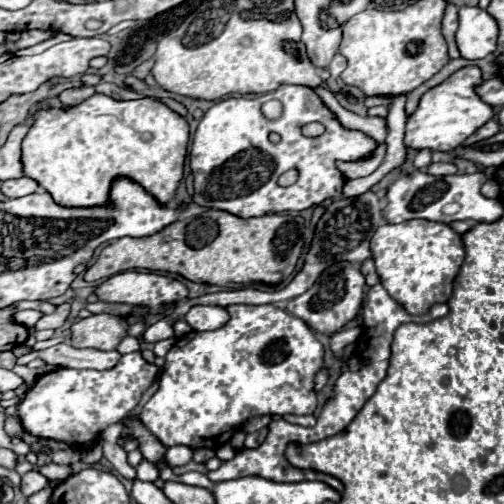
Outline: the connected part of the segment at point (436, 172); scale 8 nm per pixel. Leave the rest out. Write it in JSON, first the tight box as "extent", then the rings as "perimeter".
{"extent":[426,162,456,176],"perimeter":[[[432,162],[426,168],[426,172],[432,174],[432,176],[446,176],[446,174],[454,174],[456,172],[456,166],[452,162]]]}

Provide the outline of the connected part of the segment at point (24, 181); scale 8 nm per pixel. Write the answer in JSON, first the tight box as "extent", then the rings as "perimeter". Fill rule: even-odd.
{"extent":[2,176,42,198],"perimeter":[[[22,176],[22,178],[10,178],[10,180],[4,180],[2,182],[2,192],[8,196],[8,198],[18,198],[18,196],[26,196],[26,194],[32,194],[34,190],[42,190],[42,186],[28,178],[28,176]]]}

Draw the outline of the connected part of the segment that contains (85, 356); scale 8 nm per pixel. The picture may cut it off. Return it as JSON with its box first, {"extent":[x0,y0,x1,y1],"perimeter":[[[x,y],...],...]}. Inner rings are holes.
{"extent":[16,344,120,370],"perimeter":[[[56,344],[46,350],[30,350],[16,360],[16,364],[30,364],[32,360],[44,360],[52,366],[66,368],[94,368],[94,370],[110,370],[120,360],[120,352],[110,350],[74,350],[70,344]]]}

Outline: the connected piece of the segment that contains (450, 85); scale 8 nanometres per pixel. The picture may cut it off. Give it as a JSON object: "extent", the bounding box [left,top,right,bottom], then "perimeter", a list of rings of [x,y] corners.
{"extent":[404,66,494,152],"perimeter":[[[466,66],[454,72],[442,84],[428,90],[420,98],[416,112],[406,122],[404,144],[416,150],[430,148],[430,150],[440,150],[440,152],[450,152],[454,146],[460,146],[470,134],[474,134],[484,122],[488,122],[494,116],[494,110],[486,106],[486,102],[482,102],[478,94],[474,94],[474,86],[478,82],[482,82],[480,68]]]}

